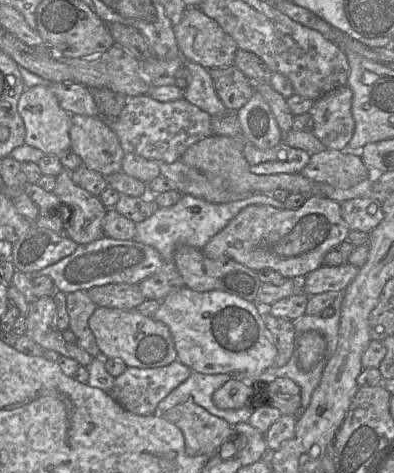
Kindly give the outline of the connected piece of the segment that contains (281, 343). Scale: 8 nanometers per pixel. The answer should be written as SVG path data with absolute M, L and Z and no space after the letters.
M258 304L262 309L262 319L270 332L272 343L277 348L274 367L286 365L295 350L295 328L293 321L274 317L269 313L270 305Z

